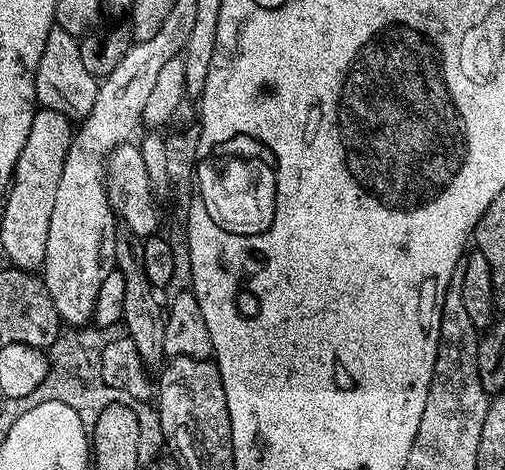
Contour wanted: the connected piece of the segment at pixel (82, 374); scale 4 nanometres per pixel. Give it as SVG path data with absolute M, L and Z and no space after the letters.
M120 325L110 327L76 327L65 328L47 352L49 360L48 375L32 393L31 402L44 401L64 402L68 407L76 408L76 401L88 393L88 385L92 385L94 377L102 377L102 353L110 342L125 336L125 329Z

